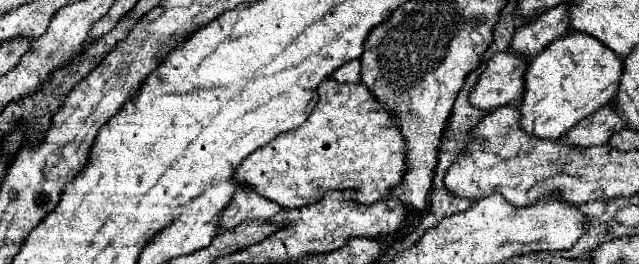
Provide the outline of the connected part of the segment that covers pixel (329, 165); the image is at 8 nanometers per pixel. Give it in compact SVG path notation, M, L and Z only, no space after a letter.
M326 79L318 85L318 101L308 115L308 119L282 135L278 135L274 141L264 145L262 149L254 151L248 159L238 165L238 171L234 171L234 179L238 179L240 185L250 185L258 195L278 203L286 209L298 209L306 203L312 203L316 199L322 199L326 191L330 189L354 189L354 201L358 203L374 203L386 197L386 191L394 185L398 185L404 177L406 163L404 163L404 137L396 127L396 119L380 105L376 103L368 89L362 83L336 83L334 79Z

